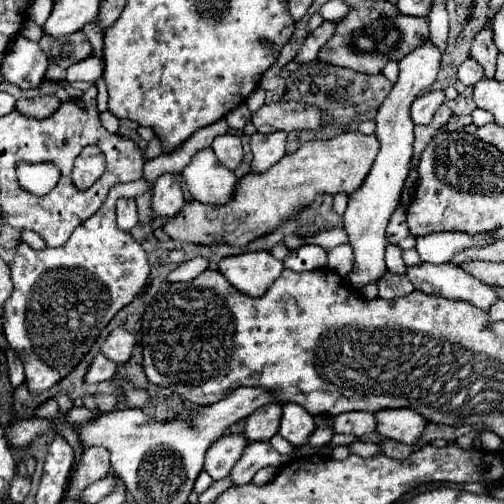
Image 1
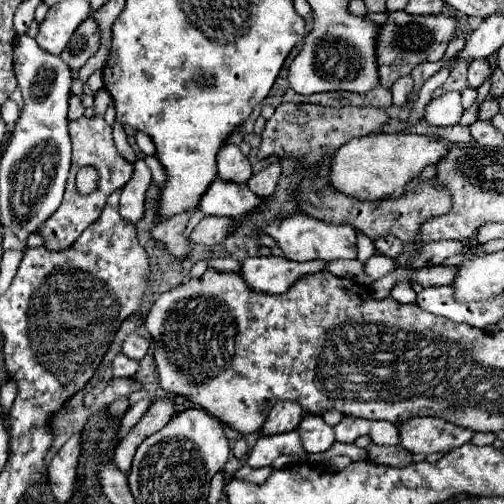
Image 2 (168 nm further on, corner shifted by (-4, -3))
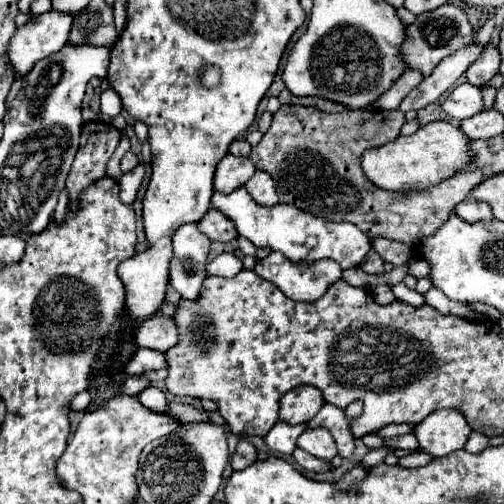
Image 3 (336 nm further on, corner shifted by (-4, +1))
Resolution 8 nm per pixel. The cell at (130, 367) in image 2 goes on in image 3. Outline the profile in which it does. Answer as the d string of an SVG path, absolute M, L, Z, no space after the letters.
M137 348L133 352L133 356L129 358L129 362L125 364L125 372L129 376L141 376L149 370L157 370L157 368L165 368L165 356L163 352L157 350L149 350L149 348Z

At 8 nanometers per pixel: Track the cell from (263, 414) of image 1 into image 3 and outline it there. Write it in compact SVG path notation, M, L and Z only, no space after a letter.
M299 386L289 390L279 402L279 420L287 424L309 422L325 404L321 392L313 386Z

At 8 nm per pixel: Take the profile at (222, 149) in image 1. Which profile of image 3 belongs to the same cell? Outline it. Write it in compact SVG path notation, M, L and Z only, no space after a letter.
M227 154L215 170L215 190L229 194L235 188L243 186L255 174L255 166L249 158Z

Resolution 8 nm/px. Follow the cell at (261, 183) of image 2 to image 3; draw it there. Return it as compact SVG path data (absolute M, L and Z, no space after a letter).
M257 170L249 178L249 182L245 184L245 188L253 196L253 200L259 202L259 204L263 204L263 206L271 206L271 204L279 202L279 196L277 196L277 190L275 190L275 182L273 182L273 178L267 172Z

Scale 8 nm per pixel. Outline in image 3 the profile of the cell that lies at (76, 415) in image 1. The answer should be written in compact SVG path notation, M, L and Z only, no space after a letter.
M131 376L131 378L127 378L123 382L123 392L127 396L137 396L147 386L149 386L149 380L147 378L143 378L143 376Z

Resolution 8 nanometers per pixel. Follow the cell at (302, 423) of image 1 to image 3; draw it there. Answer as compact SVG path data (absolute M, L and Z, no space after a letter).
M321 426L317 430L305 430L299 436L297 442L299 448L303 448L305 452L311 452L317 458L325 458L325 460L333 460L337 456L335 450L335 440L331 438L329 430L321 430Z

